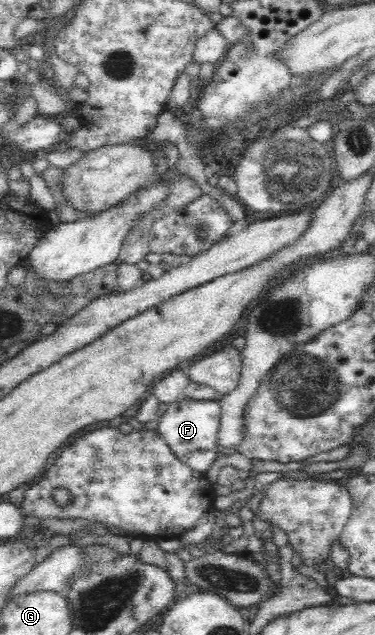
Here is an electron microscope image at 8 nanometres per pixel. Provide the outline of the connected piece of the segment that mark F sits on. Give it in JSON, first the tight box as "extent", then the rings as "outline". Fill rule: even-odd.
{"extent":[157,396,223,473],"outline":[[[186,396],[168,404],[165,413],[160,416],[157,431],[181,462],[205,473],[223,453],[218,444],[221,411],[219,400],[193,400]]]}

